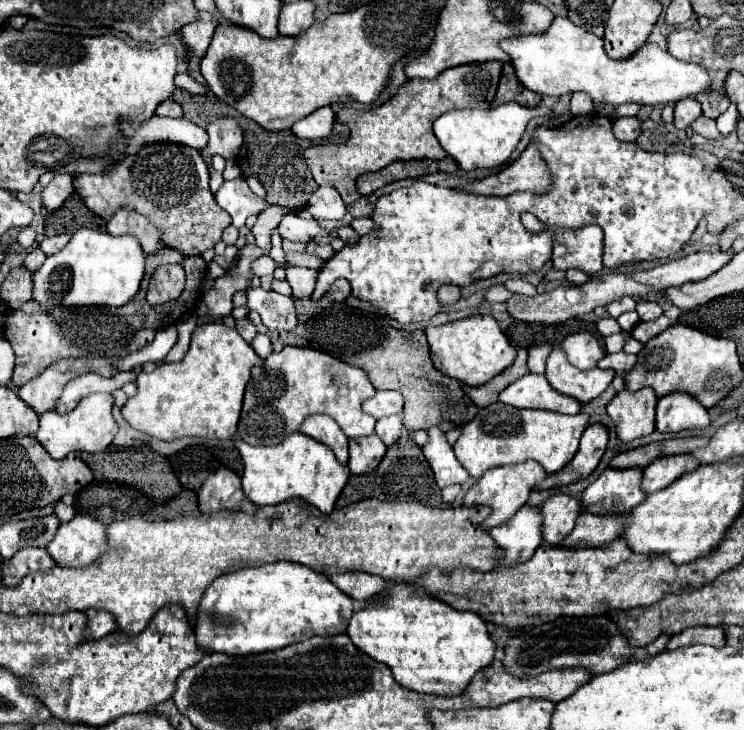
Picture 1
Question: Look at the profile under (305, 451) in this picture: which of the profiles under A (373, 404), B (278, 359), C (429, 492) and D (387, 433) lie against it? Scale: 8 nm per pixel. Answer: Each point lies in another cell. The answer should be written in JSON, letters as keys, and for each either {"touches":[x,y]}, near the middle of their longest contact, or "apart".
{"A":"apart","B":{"touches":[266,445]},"C":{"touches":[341,491]},"D":"apart"}

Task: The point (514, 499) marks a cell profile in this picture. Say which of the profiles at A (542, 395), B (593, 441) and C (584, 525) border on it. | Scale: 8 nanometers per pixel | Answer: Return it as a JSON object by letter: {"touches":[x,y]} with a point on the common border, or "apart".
{"A":"apart","B":{"touches":[540,482]},"C":"apart"}

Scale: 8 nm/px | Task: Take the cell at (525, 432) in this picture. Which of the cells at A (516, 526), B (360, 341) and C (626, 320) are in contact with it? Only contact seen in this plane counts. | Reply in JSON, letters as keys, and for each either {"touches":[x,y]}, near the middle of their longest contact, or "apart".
{"A":"apart","B":{"touches":[470,420]},"C":"apart"}

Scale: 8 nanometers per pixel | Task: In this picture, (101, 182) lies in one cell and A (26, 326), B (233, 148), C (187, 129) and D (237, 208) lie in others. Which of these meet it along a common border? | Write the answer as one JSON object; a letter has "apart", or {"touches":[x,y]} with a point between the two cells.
{"A":{"touches":[181,252]},"B":{"touches":[204,158]},"C":{"touches":[164,141]},"D":{"touches":[223,209]}}

